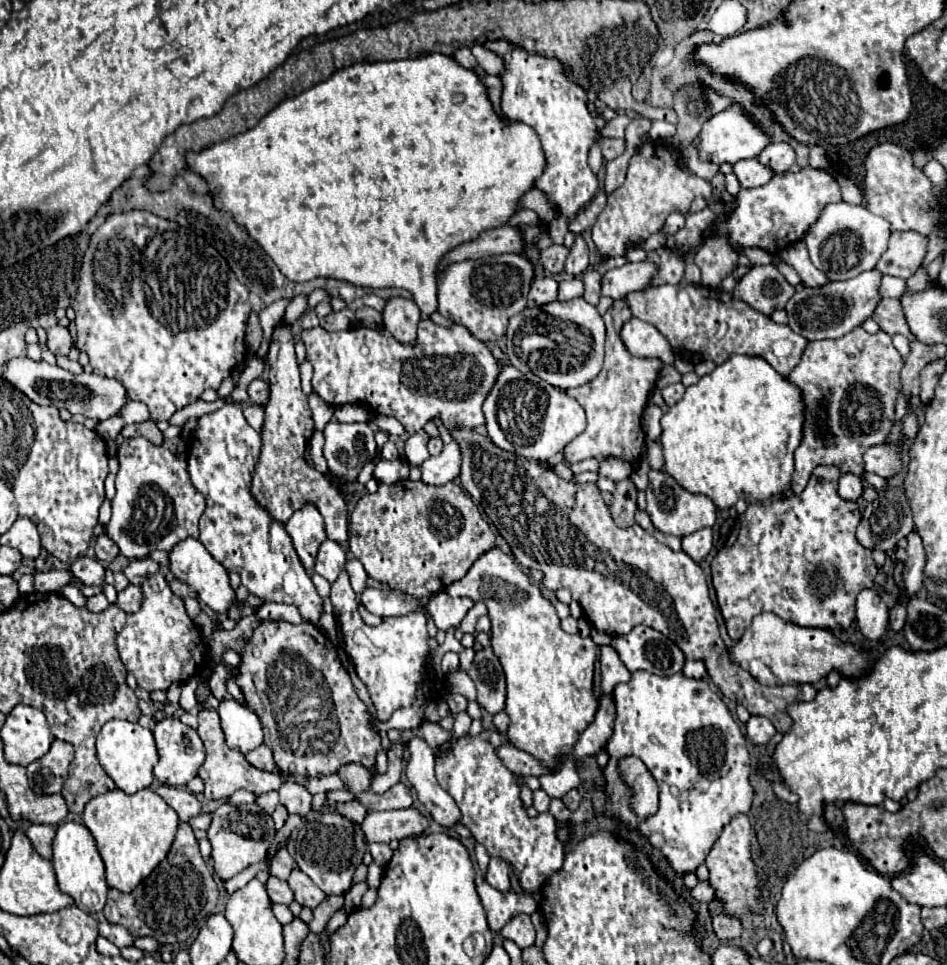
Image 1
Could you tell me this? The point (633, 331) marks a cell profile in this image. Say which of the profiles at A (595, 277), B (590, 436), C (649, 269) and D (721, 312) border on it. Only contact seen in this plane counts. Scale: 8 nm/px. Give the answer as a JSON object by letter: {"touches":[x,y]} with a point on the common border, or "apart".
{"A":"apart","B":{"touches":[628,349]},"C":"apart","D":{"touches":[658,331]}}

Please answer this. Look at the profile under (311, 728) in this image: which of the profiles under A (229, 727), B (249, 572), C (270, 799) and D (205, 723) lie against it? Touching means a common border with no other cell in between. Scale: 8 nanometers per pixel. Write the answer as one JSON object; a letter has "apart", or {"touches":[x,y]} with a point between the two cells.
{"A":{"touches":[258,718]},"B":{"touches":[311,622]},"C":"apart","D":{"touches":[307,776]}}

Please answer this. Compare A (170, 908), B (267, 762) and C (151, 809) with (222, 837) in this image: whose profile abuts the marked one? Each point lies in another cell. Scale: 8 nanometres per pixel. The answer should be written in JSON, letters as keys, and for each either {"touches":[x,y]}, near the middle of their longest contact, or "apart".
{"A":{"touches":[213,871]},"B":"apart","C":"apart"}

